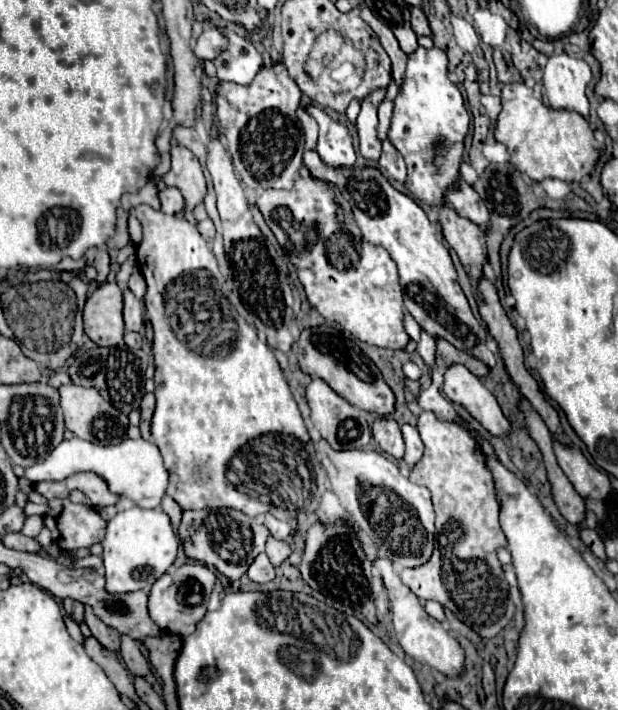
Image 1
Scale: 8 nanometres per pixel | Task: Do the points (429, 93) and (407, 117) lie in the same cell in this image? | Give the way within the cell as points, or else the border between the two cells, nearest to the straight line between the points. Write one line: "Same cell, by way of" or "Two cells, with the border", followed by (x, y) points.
Same cell, by way of (400, 111), (405, 118)

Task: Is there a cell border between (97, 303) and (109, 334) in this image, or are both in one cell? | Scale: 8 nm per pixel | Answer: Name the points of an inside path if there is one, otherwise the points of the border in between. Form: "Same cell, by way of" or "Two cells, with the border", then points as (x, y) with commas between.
Same cell, by way of (101, 319)

